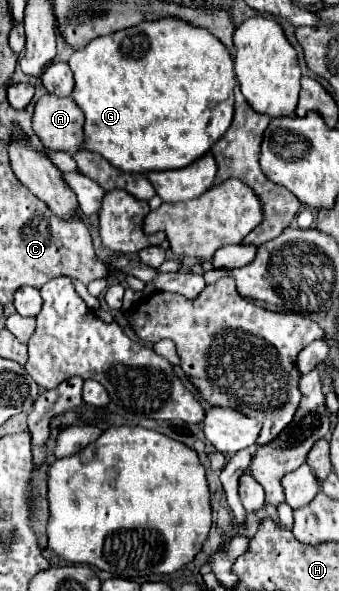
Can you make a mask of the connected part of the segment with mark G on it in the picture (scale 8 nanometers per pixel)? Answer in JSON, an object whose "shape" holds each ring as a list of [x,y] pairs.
{"shape":[[[166,17],[166,19],[160,19],[160,21],[144,21],[144,23],[136,25],[136,27],[124,29],[124,31],[116,31],[116,33],[110,33],[110,35],[104,35],[104,37],[96,37],[96,39],[92,39],[88,43],[86,49],[80,49],[80,51],[72,53],[68,65],[70,65],[74,77],[72,99],[76,101],[76,105],[86,115],[82,149],[100,153],[104,159],[108,159],[120,171],[126,171],[126,173],[148,173],[148,171],[166,171],[166,169],[188,167],[196,159],[204,157],[210,151],[210,147],[218,139],[222,139],[222,135],[230,127],[230,121],[232,121],[232,115],[234,115],[234,93],[232,93],[232,89],[234,89],[234,83],[236,83],[232,55],[228,53],[228,49],[210,31],[200,29],[200,27],[192,27],[186,21]]]}

